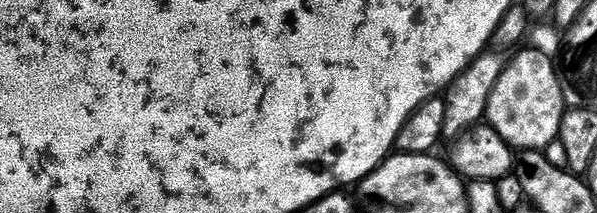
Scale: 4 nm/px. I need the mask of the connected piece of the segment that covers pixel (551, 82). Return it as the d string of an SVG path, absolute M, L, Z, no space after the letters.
M518 49L508 59L499 76L489 96L487 122L514 151L544 152L551 143L560 139L567 107L561 91L561 75L554 59L542 50L525 49Z

